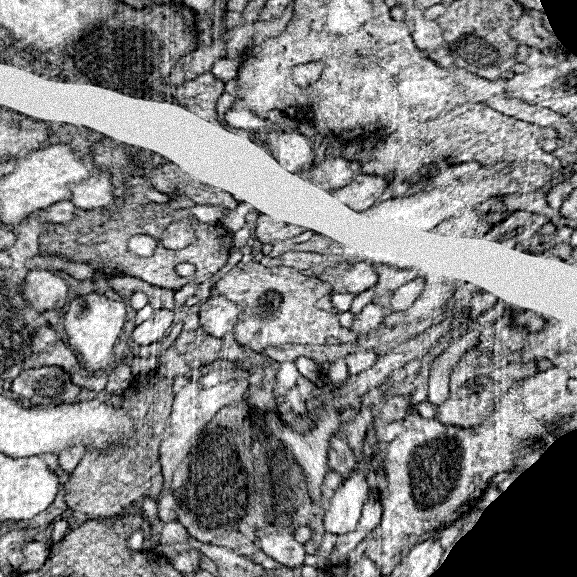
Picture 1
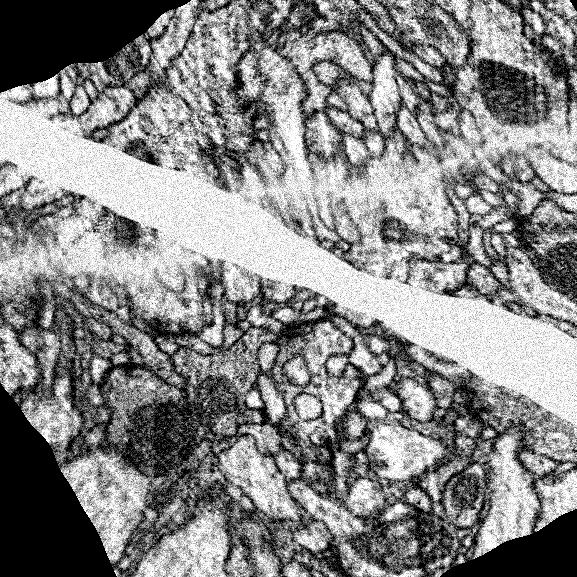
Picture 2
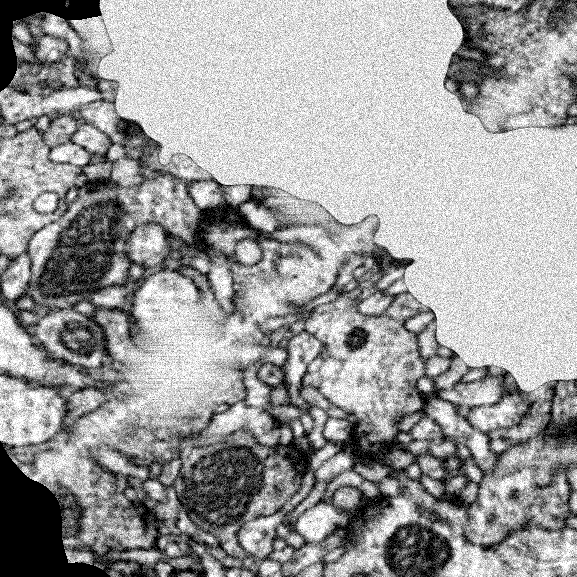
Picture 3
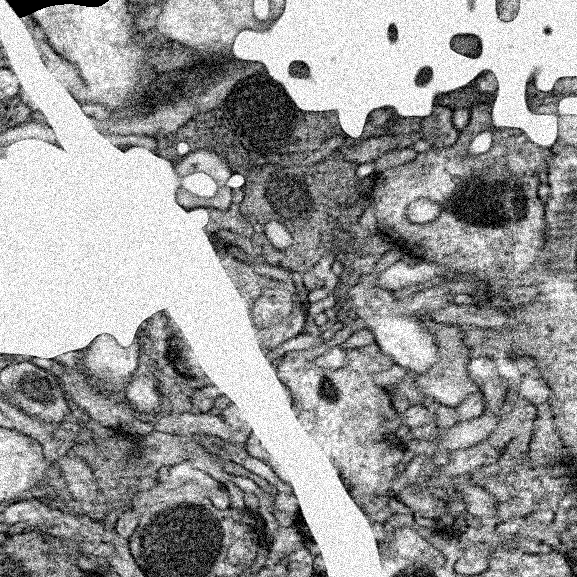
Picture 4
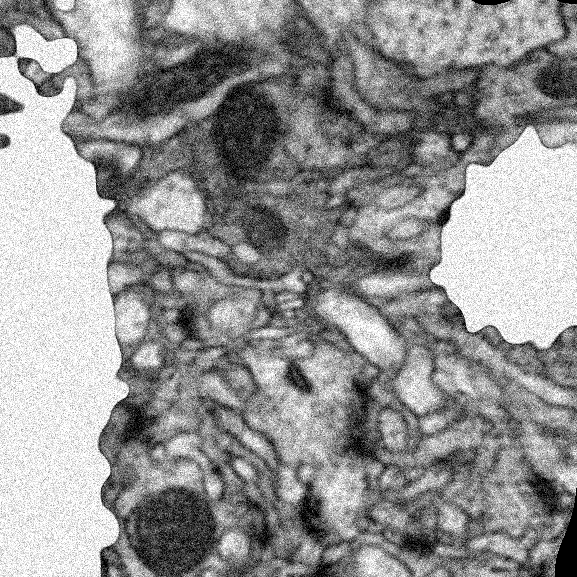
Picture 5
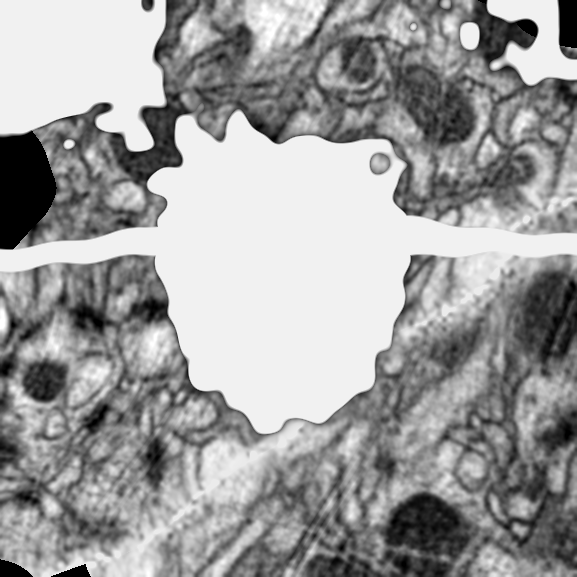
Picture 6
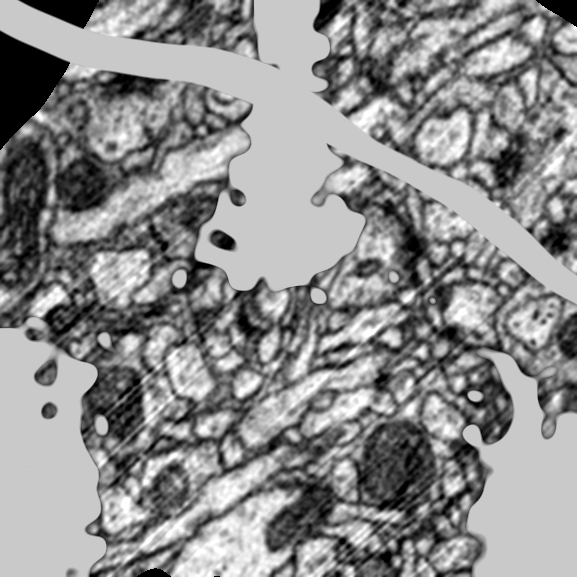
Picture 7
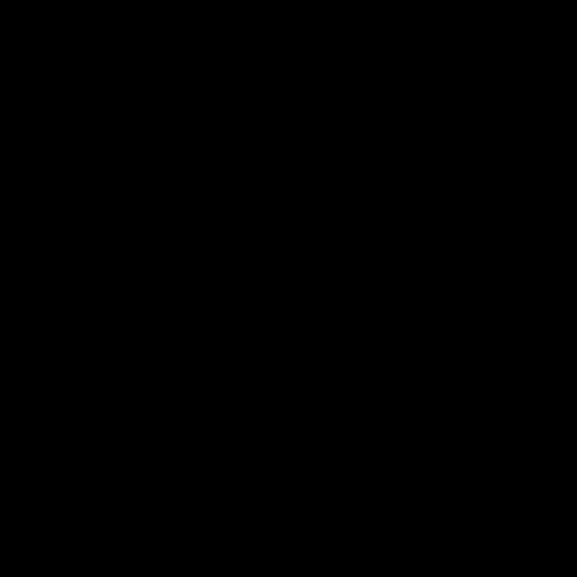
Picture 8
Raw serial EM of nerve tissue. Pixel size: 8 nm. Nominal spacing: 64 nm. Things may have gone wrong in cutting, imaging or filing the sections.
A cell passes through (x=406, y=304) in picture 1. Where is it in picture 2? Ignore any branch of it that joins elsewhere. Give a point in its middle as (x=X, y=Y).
(x=328, y=71)

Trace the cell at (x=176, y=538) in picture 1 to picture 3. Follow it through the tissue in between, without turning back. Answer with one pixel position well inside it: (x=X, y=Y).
(x=157, y=490)

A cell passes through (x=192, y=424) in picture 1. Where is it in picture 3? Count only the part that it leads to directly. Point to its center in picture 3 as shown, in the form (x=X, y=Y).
(x=223, y=426)

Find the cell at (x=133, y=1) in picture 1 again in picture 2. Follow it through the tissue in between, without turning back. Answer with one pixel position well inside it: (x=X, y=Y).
(x=95, y=437)

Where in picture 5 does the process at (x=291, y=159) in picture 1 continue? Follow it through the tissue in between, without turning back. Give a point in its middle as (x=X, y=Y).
(x=384, y=284)

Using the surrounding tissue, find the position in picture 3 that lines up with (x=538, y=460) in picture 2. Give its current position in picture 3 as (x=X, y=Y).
(x=79, y=408)

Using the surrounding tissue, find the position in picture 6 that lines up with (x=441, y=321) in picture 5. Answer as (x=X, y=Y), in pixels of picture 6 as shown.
(x=300, y=482)

